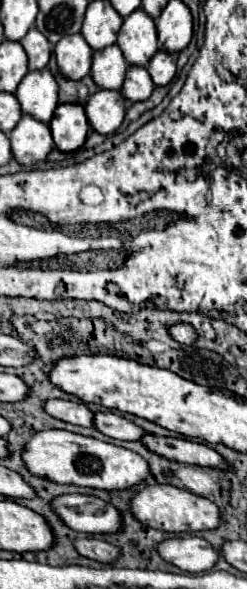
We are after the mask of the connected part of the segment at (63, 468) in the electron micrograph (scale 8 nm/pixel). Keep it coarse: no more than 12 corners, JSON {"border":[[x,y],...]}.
{"border":[[60,429],[22,457],[56,483],[122,491],[150,477],[138,453]]}

